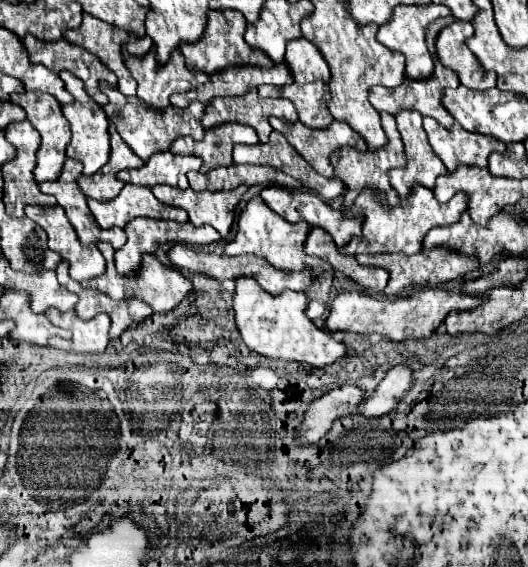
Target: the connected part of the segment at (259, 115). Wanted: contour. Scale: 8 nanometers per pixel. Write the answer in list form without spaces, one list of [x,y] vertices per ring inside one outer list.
[[[251,88],[247,94],[243,96],[217,96],[213,98],[203,112],[201,124],[203,128],[213,128],[213,126],[205,126],[209,120],[219,120],[219,124],[227,124],[227,122],[239,122],[239,124],[247,124],[251,128],[255,128],[257,136],[261,142],[269,140],[271,134],[271,124],[269,124],[269,116],[271,116],[271,100],[261,98],[257,94],[255,88]]]

